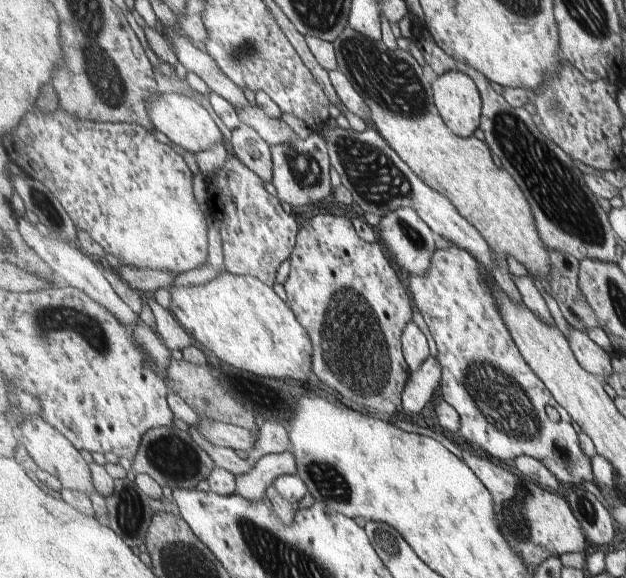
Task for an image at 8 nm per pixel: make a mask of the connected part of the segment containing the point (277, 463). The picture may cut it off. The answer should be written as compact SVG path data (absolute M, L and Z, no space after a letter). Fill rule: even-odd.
M289 449L280 454L267 454L257 460L251 469L237 477L237 491L247 501L255 503L267 496L267 487L279 477L287 474L297 474L297 459Z

